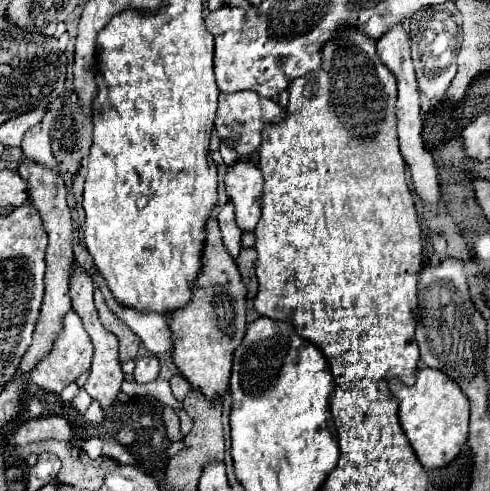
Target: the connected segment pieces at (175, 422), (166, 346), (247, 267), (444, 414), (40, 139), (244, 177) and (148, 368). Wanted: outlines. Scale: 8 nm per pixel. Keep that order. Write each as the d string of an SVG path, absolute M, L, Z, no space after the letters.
M164 408L164 424L166 424L166 434L168 434L168 440L170 442L182 440L180 420L178 420L178 414L172 408Z
M94 272L94 284L102 290L108 308L132 328L132 332L142 340L146 350L160 354L160 356L166 356L166 358L172 356L174 340L172 340L172 332L170 332L170 326L164 316L152 314L152 312L136 312L132 308L118 306L114 302L114 298L110 296L110 290L106 288L104 278L98 272Z
M244 248L236 260L238 270L242 274L242 280L248 288L248 298L256 298L258 294L258 280L256 280L256 250Z
M422 368L418 372L418 380L414 386L406 386L400 380L390 382L392 394L398 398L400 408L400 424L424 468L440 468L452 462L466 438L468 438L468 420L470 420L470 404L466 394L450 380L444 372L434 368Z
M50 110L46 112L44 120L40 124L36 124L34 128L30 128L30 132L26 132L24 140L22 140L22 152L26 158L46 166L46 168L52 168L52 170L58 170L58 164L50 152L50 124L52 124L52 114Z
M240 158L228 166L226 192L236 208L236 224L240 230L252 230L260 220L262 184L262 172L248 158Z
M144 356L136 360L136 368L134 368L134 380L138 384L146 384L158 378L160 372L160 362L156 356Z

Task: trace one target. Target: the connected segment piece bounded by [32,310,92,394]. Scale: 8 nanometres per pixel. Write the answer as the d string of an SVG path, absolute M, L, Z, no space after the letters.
M72 310L70 316L64 318L64 328L52 348L52 352L36 366L36 370L32 372L32 382L48 392L56 392L60 394L68 384L76 382L76 378L80 374L84 374L92 364L92 342L90 342L90 336L86 334L84 326L82 326L82 320L80 316Z

